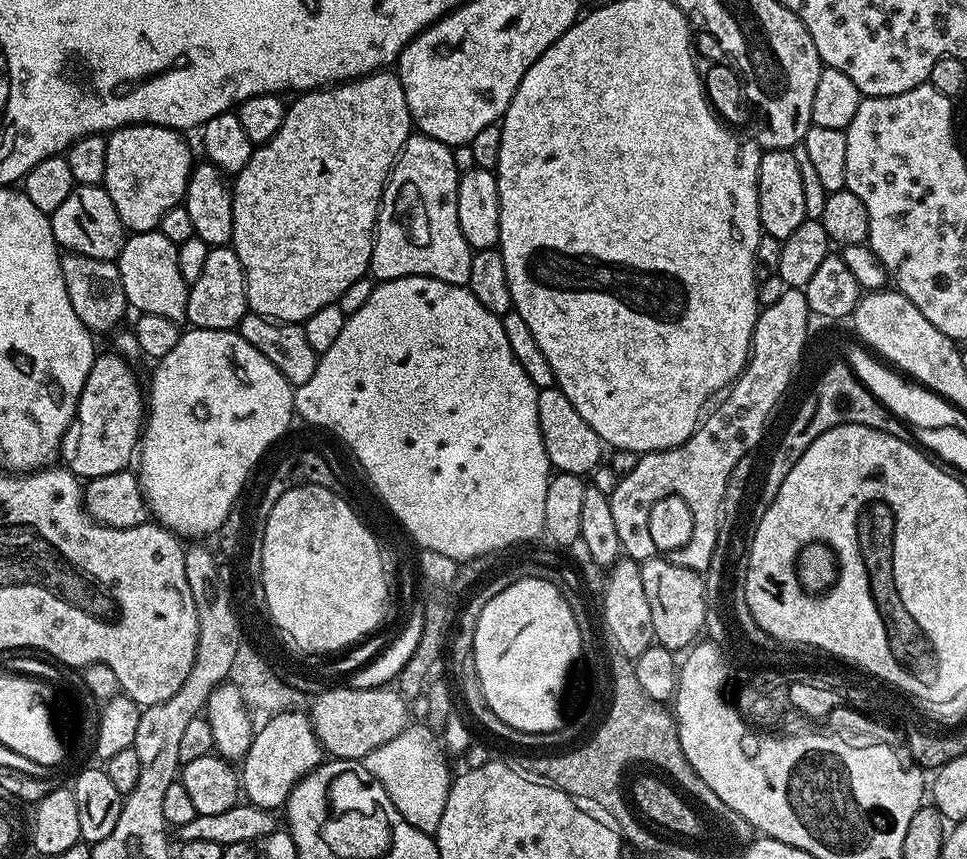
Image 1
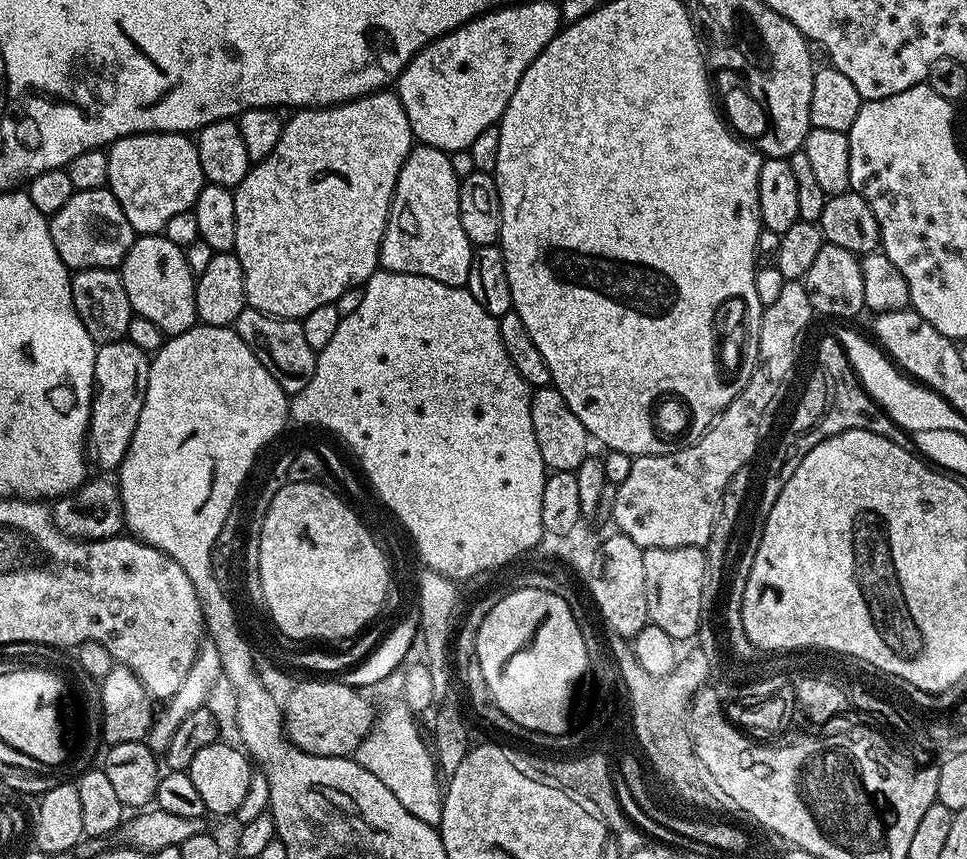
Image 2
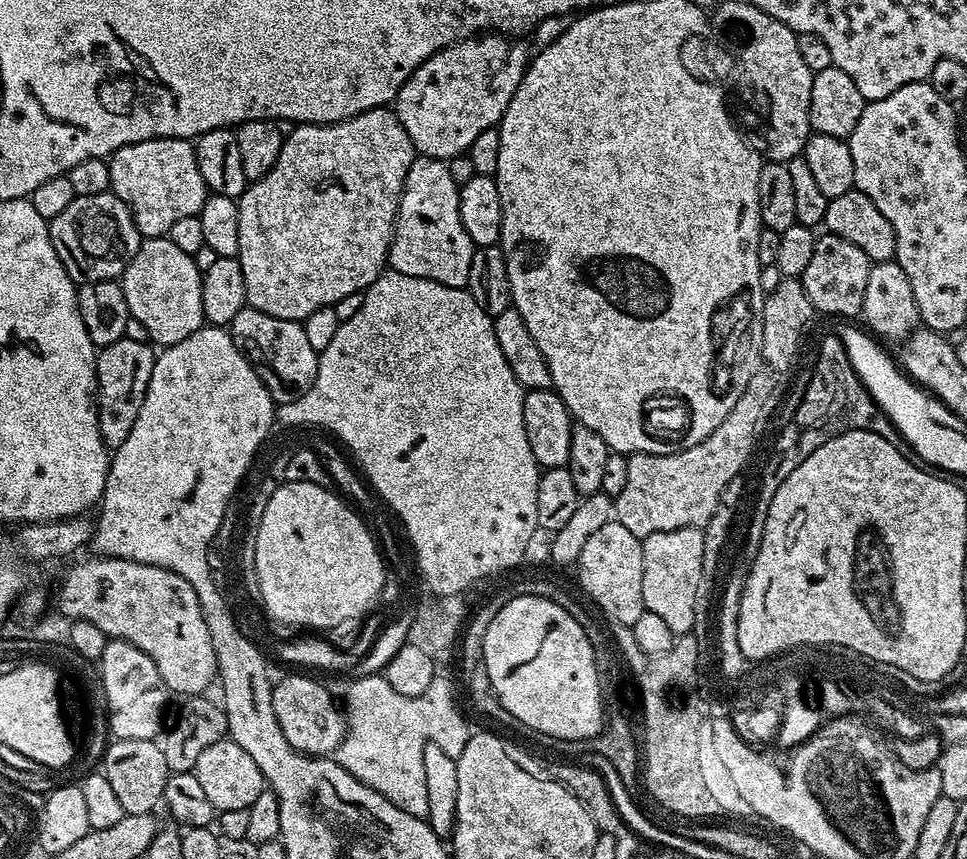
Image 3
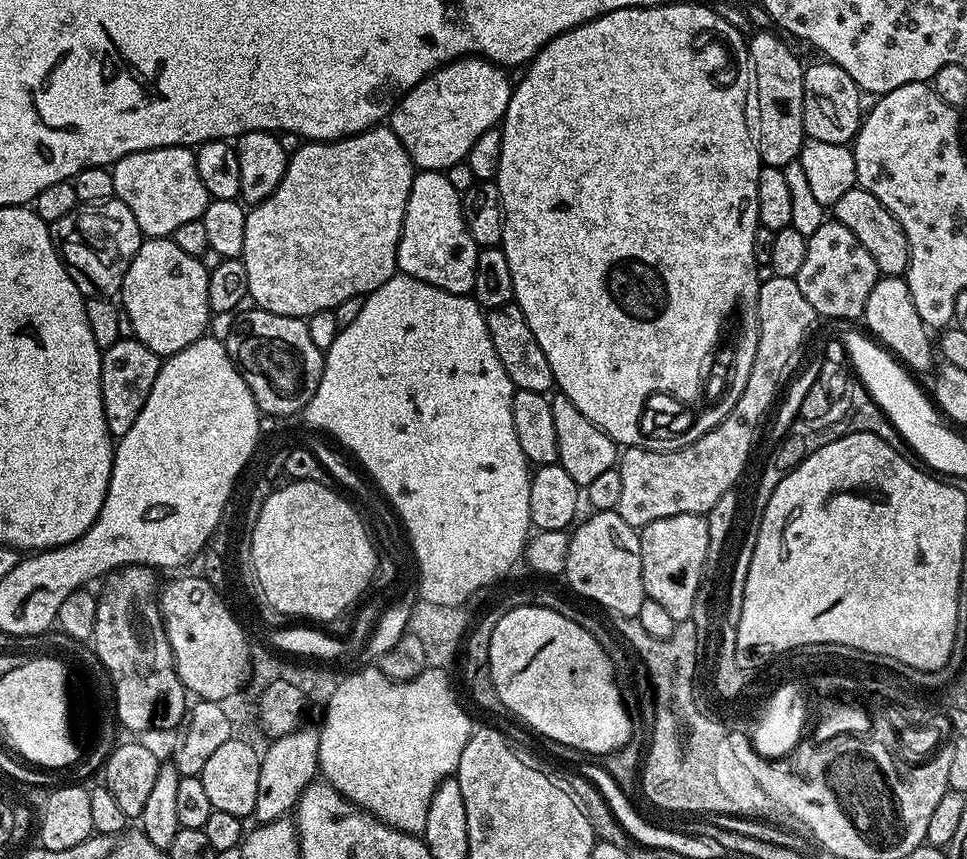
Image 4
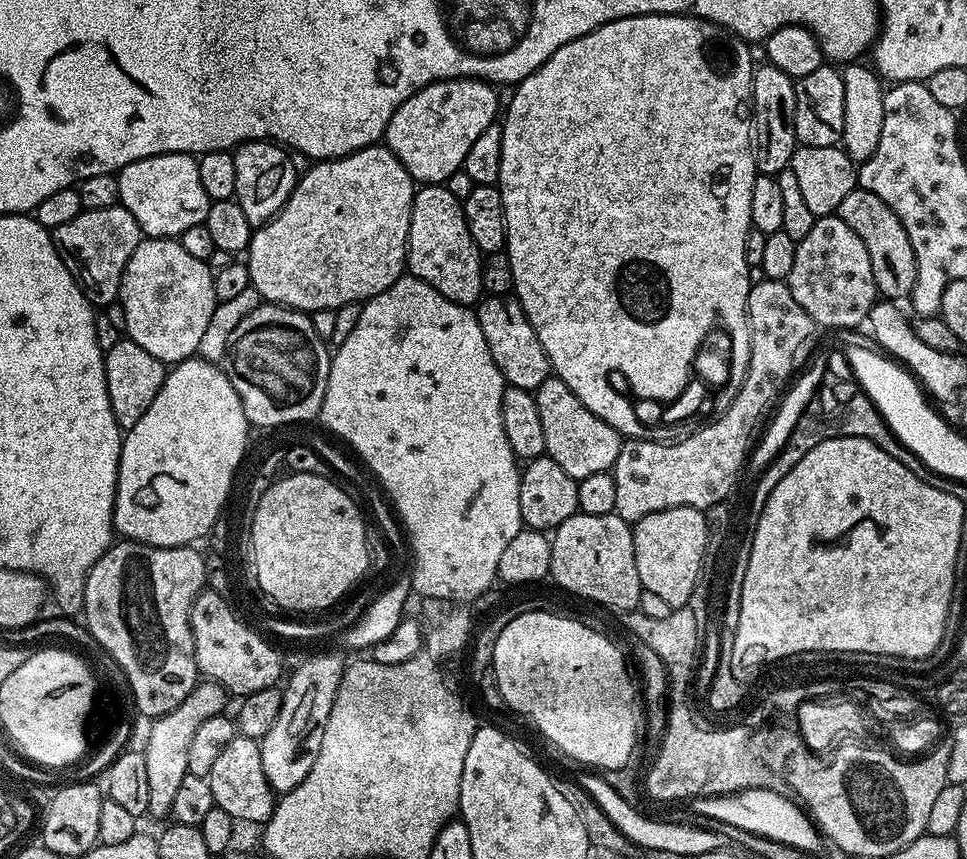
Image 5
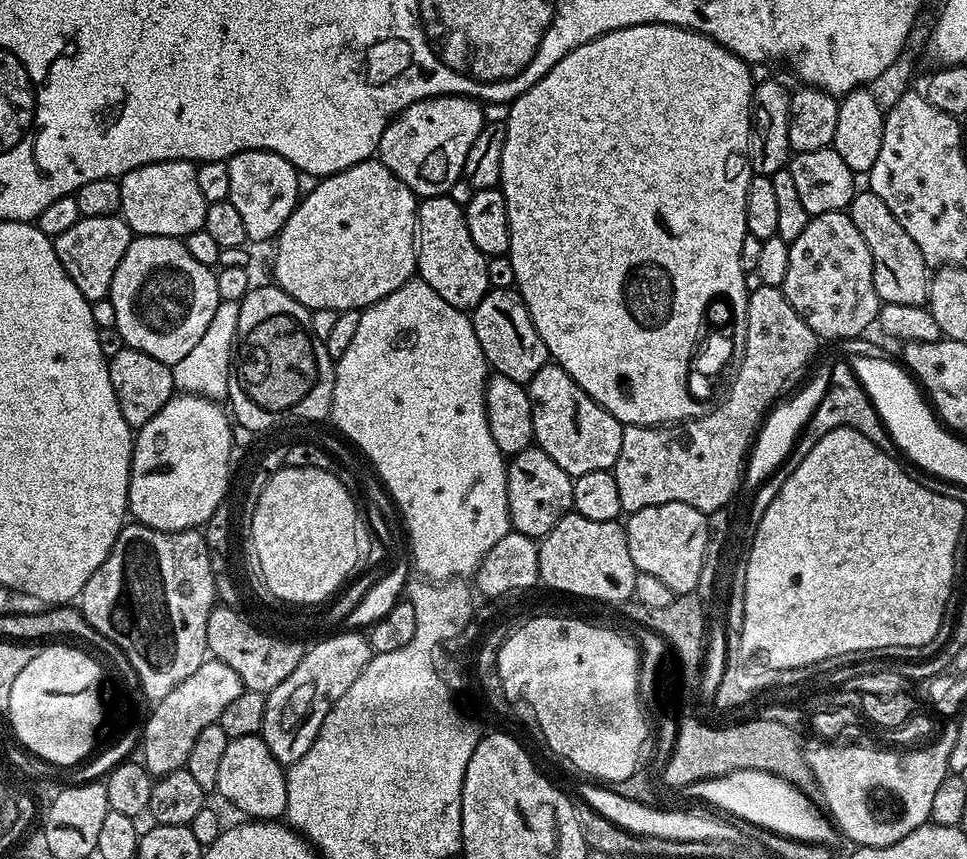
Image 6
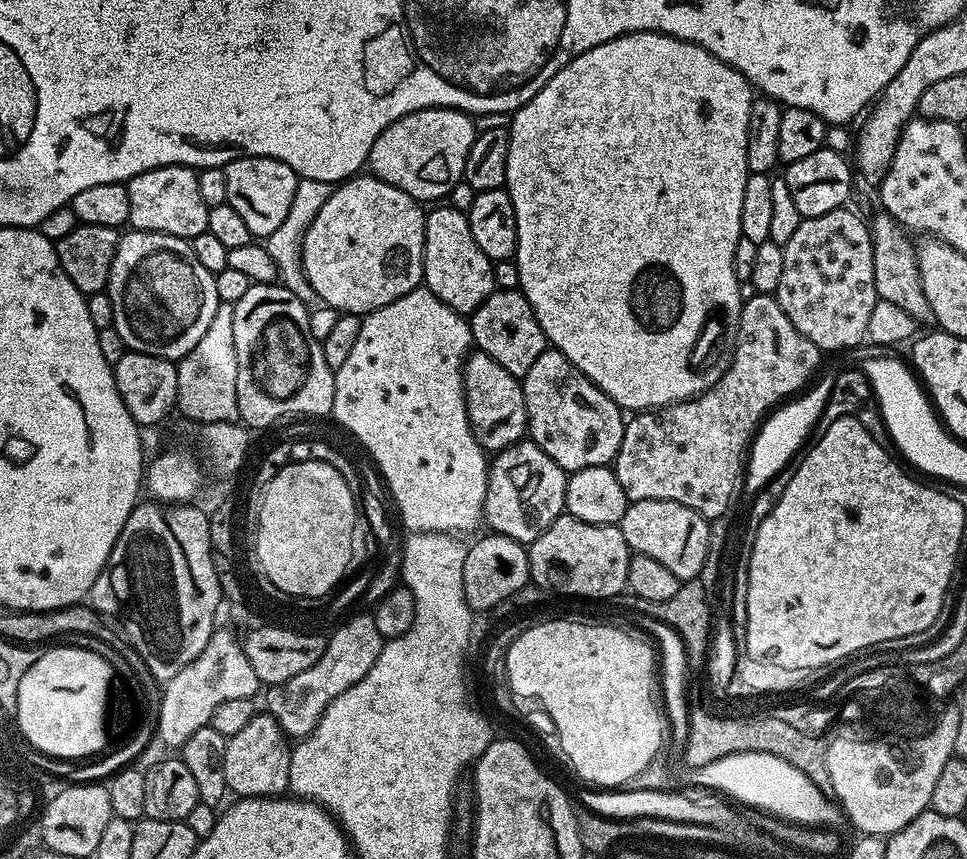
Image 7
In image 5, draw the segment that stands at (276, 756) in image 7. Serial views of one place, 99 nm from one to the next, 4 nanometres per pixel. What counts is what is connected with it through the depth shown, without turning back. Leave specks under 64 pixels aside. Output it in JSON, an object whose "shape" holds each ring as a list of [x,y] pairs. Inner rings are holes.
{"shape":[[[237,734],[222,750],[222,754],[214,762],[214,767],[206,777],[210,786],[210,794],[214,794],[214,802],[217,808],[226,810],[233,820],[248,824],[263,825],[264,821],[272,816],[277,797],[274,795],[270,782],[266,782],[266,770],[262,770],[262,754],[260,753],[260,741],[251,740]]]}

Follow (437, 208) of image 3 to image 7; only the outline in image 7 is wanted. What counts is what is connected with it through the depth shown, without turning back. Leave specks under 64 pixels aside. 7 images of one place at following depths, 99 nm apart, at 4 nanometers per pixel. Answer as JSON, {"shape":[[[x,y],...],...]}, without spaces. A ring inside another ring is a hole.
{"shape":[[[436,206],[424,217],[423,283],[446,306],[461,314],[471,314],[490,293],[497,291],[493,260],[474,242],[467,215],[449,206]],[[443,207],[443,208],[440,208]]]}

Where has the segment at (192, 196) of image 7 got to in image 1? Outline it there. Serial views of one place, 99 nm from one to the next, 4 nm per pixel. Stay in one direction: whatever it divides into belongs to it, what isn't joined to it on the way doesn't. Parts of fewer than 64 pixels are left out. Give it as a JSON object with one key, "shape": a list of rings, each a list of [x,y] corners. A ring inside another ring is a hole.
{"shape":[[[130,124],[107,137],[103,187],[110,194],[129,233],[159,229],[166,210],[182,203],[194,167],[192,152],[174,128],[157,124]]]}

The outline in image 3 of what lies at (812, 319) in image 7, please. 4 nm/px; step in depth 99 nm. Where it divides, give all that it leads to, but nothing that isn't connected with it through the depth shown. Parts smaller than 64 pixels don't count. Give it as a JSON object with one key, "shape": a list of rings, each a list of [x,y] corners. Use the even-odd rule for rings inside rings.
{"shape":[[[820,234],[816,237],[814,255],[798,279],[804,283],[804,292],[817,313],[859,317],[864,311],[866,282],[870,282],[872,265],[872,261],[866,258],[866,254],[862,254],[862,250],[858,250],[858,246],[854,246],[854,242],[846,242],[846,238],[831,234]]]}

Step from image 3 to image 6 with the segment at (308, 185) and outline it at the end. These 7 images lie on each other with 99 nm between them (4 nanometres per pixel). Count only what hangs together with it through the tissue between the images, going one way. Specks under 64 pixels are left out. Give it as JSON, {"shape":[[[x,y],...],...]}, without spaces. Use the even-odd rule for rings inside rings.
{"shape":[[[379,158],[363,160],[346,170],[342,170],[333,176],[323,177],[312,192],[301,195],[296,209],[290,214],[290,218],[282,226],[280,235],[275,237],[276,253],[272,256],[272,264],[276,267],[276,277],[274,283],[277,288],[290,294],[302,306],[310,310],[317,308],[333,308],[336,312],[354,312],[363,310],[374,302],[386,298],[386,294],[394,294],[398,286],[402,286],[406,281],[413,279],[417,275],[416,271],[416,210],[418,207],[418,197],[415,192],[411,192],[397,176],[395,176]]]}

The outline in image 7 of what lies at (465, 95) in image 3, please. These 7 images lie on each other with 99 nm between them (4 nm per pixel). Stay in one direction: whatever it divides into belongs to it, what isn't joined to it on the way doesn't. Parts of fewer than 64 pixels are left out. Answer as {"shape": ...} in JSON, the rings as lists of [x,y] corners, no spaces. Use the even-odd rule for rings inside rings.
{"shape":[[[423,108],[398,118],[398,122],[386,126],[386,130],[378,134],[368,155],[367,167],[371,175],[376,176],[382,182],[390,182],[390,186],[398,186],[398,190],[410,194],[415,200],[440,202],[447,197],[455,184],[463,181],[466,154],[470,154],[470,146],[476,134],[473,117],[467,112],[459,112],[457,108]]]}

